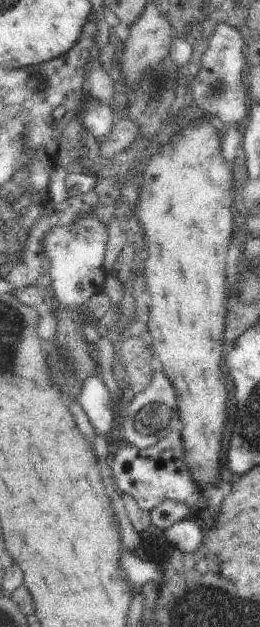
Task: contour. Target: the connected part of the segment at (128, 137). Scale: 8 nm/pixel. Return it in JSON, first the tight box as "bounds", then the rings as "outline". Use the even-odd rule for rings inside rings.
{"bounds":[100,114,140,159],"outline":[[[134,114],[133,121],[129,119],[129,116],[118,119],[113,131],[100,141],[101,155],[113,159],[119,153],[123,153],[125,149],[129,149],[137,141],[137,137],[140,134],[139,125]]]}

